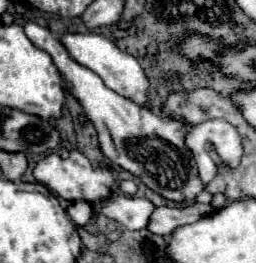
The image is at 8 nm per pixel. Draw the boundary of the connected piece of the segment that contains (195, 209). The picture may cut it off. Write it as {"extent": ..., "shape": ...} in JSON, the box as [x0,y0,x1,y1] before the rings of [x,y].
{"extent":[149,204,215,236],"shape":[[[191,204],[191,206],[181,206],[181,208],[161,206],[161,208],[155,208],[153,220],[149,222],[149,230],[153,234],[169,236],[169,234],[173,234],[175,228],[193,224],[193,222],[209,216],[213,210],[215,208],[211,204]]]}

